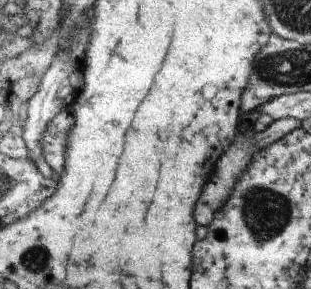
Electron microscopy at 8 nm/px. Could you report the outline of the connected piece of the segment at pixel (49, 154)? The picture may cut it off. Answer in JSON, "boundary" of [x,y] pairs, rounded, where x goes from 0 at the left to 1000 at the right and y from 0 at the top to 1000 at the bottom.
{"boundary":[[[209,377],[164,415],[135,481],[141,550],[193,606],[206,588],[219,460],[235,429],[238,412],[228,381]]]}

